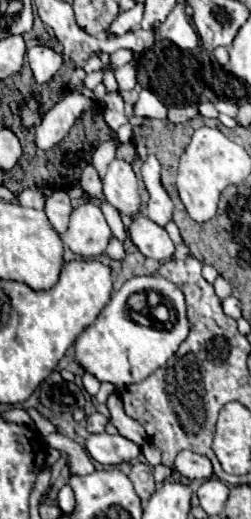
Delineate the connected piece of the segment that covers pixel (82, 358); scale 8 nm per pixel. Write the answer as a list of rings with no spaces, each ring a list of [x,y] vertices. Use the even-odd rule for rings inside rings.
[[[142,275],[132,277],[126,281],[118,291],[114,291],[110,303],[100,311],[96,321],[88,325],[82,335],[76,339],[76,359],[80,365],[90,371],[98,381],[114,383],[116,387],[126,387],[132,383],[140,383],[146,377],[150,377],[156,369],[160,369],[180,347],[180,343],[188,337],[188,315],[186,315],[186,301],[184,293],[162,275]],[[138,291],[158,291],[164,299],[172,301],[176,315],[168,315],[168,321],[164,321],[164,327],[156,325],[142,325],[138,323],[130,309],[128,309],[128,297]]]

